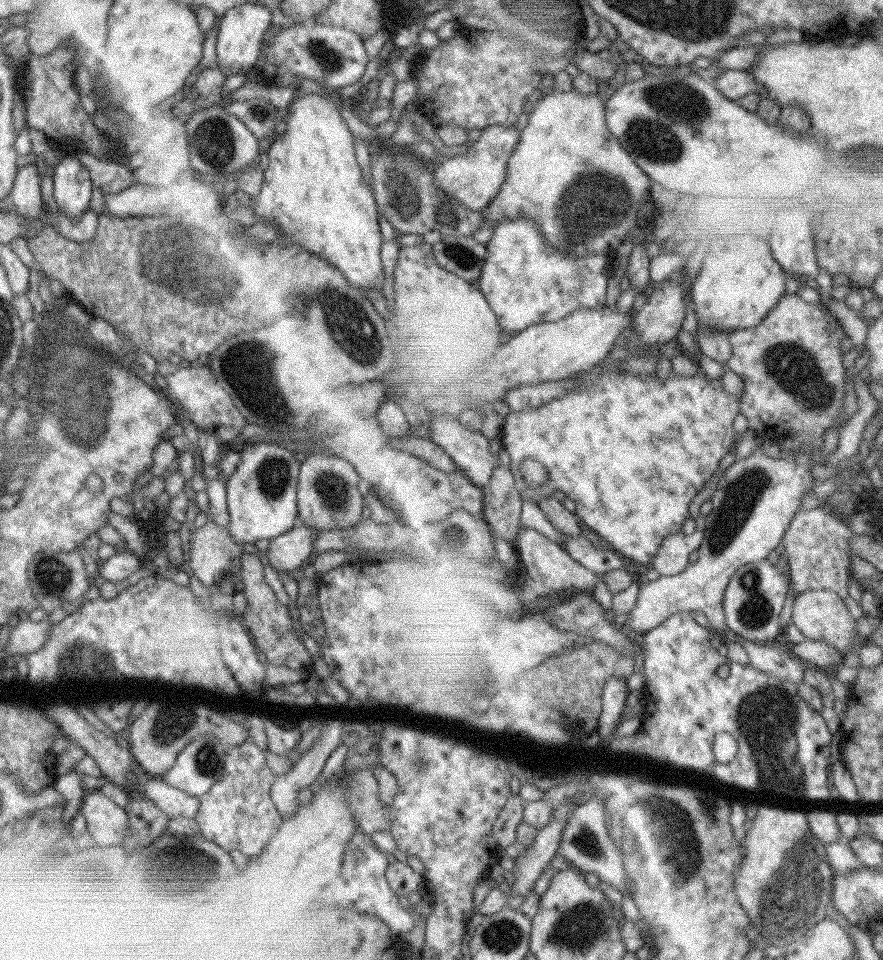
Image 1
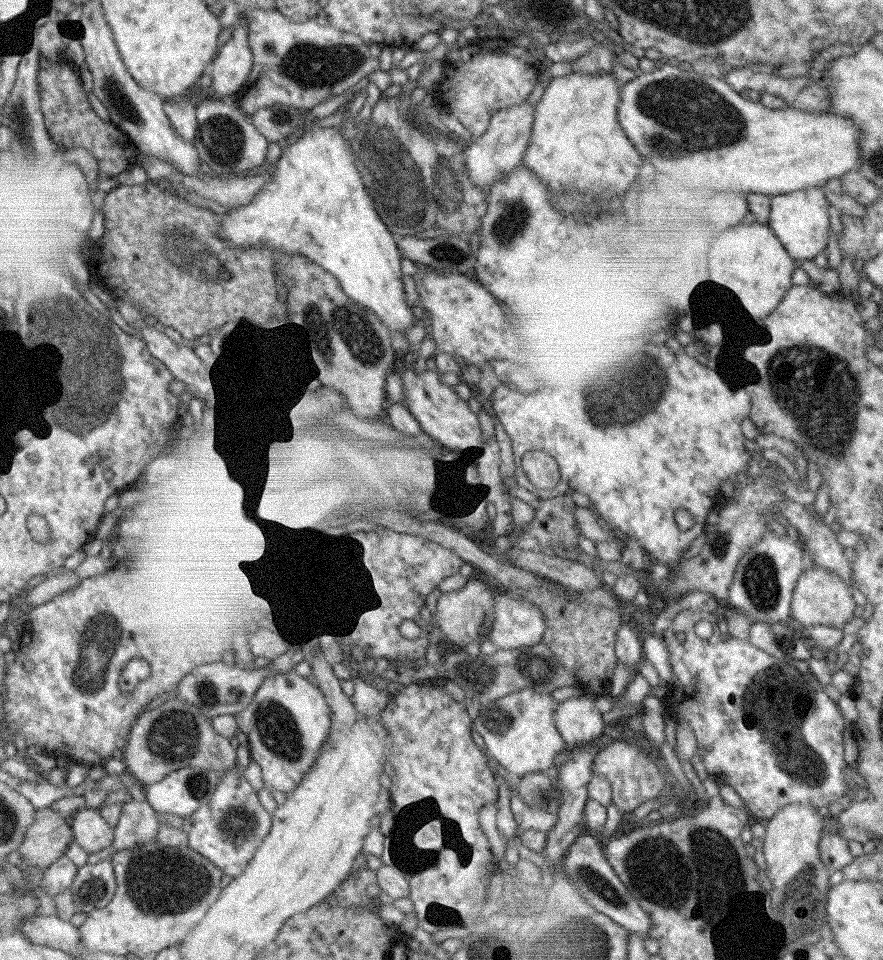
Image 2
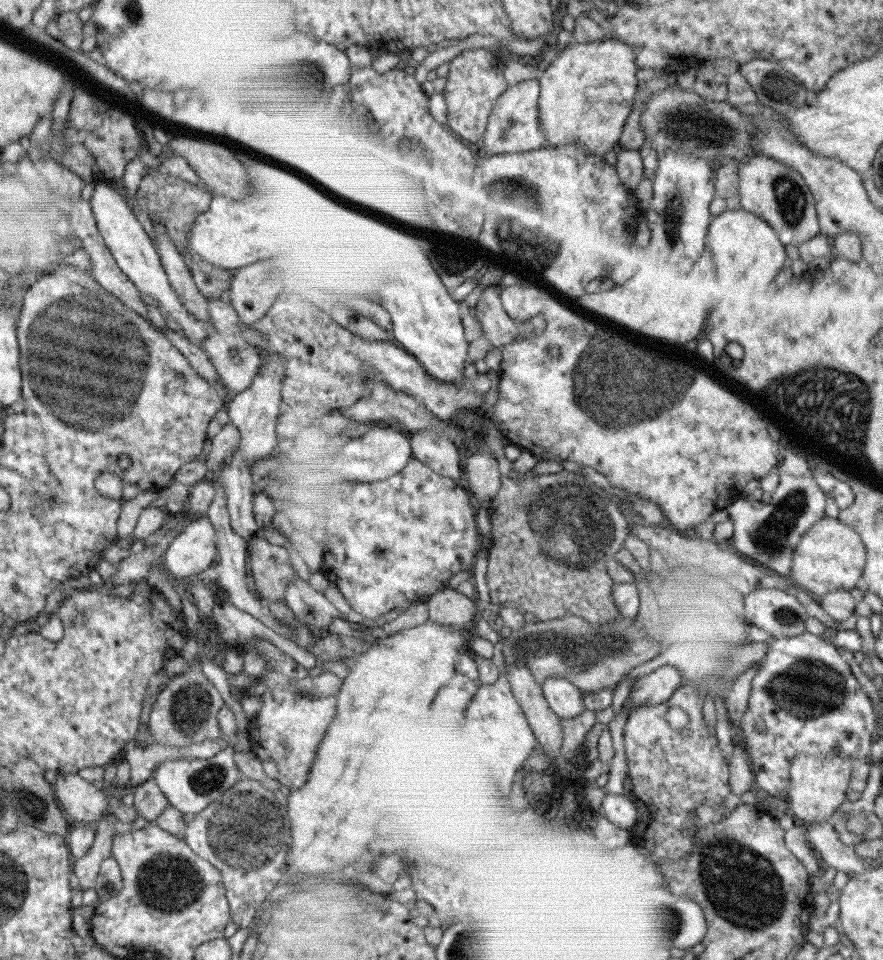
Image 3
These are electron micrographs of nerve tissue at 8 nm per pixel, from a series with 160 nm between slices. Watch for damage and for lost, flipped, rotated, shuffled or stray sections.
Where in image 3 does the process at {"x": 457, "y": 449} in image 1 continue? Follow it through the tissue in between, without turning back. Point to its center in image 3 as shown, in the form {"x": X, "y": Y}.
{"x": 325, "y": 369}

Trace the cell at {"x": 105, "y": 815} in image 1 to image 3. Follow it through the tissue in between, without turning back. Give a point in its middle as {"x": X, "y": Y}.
{"x": 83, "y": 803}

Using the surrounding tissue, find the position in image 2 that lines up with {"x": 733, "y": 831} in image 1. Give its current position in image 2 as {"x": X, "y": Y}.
{"x": 734, "y": 863}

